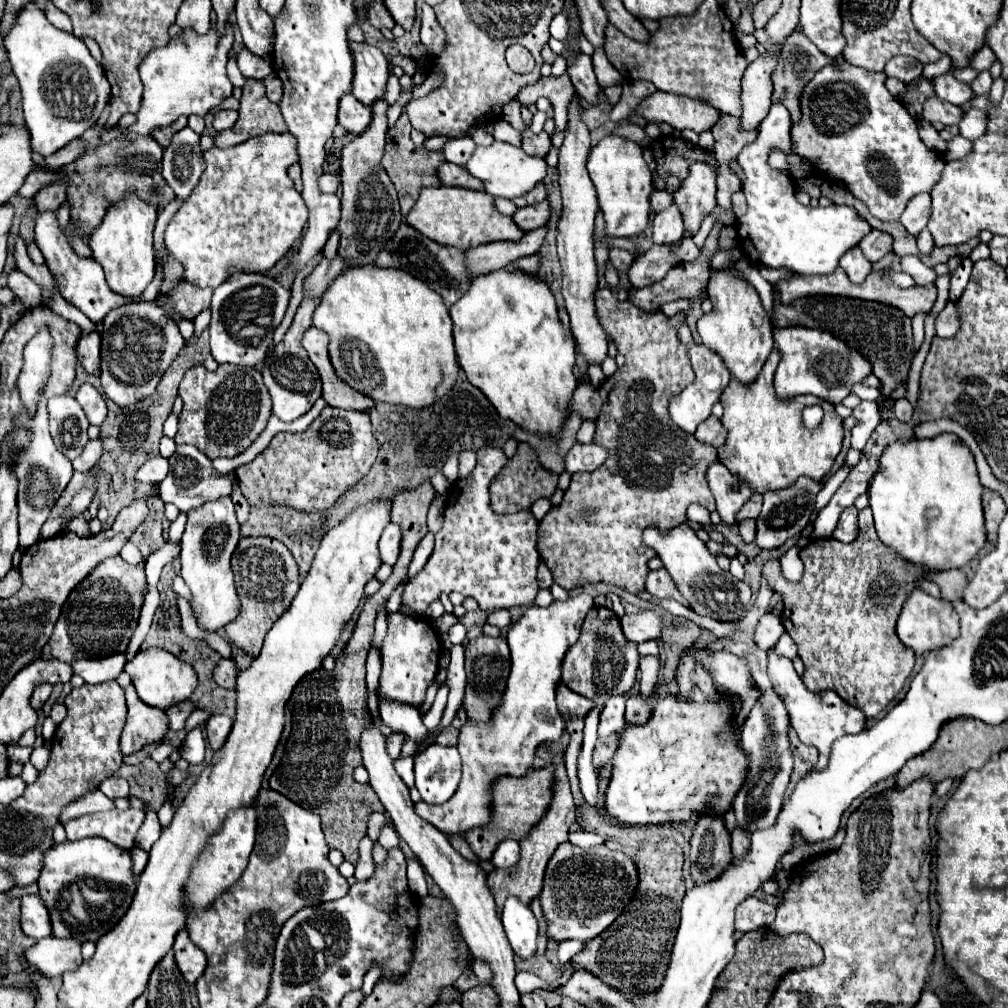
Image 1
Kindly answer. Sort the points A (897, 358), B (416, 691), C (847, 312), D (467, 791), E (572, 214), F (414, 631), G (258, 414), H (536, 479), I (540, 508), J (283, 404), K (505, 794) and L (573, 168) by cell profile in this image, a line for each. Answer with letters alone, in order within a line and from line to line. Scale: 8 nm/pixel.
A C
B F
D
E L
G
H
I
J
K

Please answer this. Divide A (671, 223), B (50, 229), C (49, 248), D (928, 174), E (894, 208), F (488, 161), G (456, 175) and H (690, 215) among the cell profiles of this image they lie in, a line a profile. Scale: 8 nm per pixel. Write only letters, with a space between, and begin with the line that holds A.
A
B C
D E
F
G
H

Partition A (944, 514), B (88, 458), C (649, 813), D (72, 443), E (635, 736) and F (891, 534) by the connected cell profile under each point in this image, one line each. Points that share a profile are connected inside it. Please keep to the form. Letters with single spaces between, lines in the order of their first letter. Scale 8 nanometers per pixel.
A F
B
C E
D

